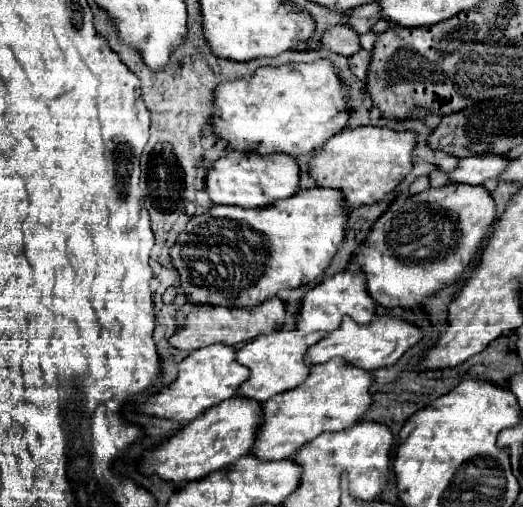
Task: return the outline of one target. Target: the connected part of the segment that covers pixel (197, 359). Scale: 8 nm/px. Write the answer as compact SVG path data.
M212 344L212 346L190 352L178 366L176 382L164 388L160 394L148 400L142 400L136 408L150 416L170 418L186 424L198 418L200 414L204 414L206 410L210 410L212 406L220 404L222 400L236 396L240 384L244 384L248 378L250 378L250 370L236 360L236 348L228 344Z

